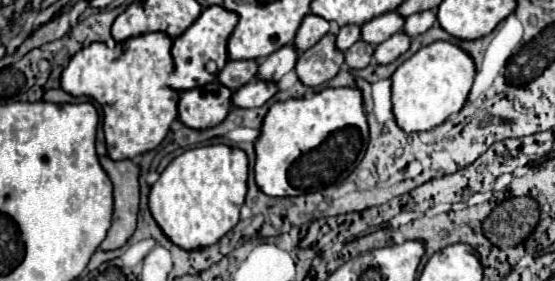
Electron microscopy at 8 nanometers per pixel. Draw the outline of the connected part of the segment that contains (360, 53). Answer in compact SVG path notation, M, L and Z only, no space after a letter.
M357 41L353 47L345 51L345 65L349 69L363 69L371 63L371 57L373 57L373 47L369 43Z

